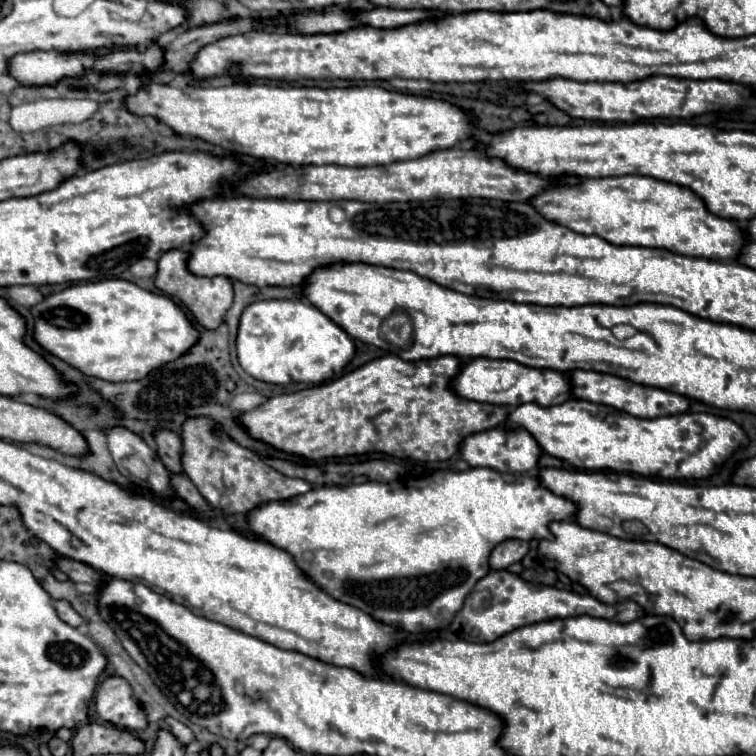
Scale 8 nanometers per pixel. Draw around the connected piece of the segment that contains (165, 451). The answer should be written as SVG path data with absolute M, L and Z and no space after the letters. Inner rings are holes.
M160 431L160 433L154 435L154 441L158 445L156 447L158 457L166 465L166 469L172 471L172 473L184 473L184 467L182 467L182 453L184 453L182 439L172 431Z

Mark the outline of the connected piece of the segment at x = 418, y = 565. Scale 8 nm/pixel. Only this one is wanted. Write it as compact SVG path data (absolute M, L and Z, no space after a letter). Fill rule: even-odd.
M476 467L466 471L436 471L430 477L404 483L368 481L342 489L318 487L288 501L260 505L250 513L248 523L264 541L288 551L296 559L296 565L334 599L354 605L386 625L422 635L450 627L468 593L490 573L488 557L498 543L508 539L552 541L550 523L576 519L576 515L578 507L570 499L542 487L534 473L500 473Z

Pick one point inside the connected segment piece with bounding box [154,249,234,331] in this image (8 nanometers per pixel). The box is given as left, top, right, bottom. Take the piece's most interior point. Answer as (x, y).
(208, 300)

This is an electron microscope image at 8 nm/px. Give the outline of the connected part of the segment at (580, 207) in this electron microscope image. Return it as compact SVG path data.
M622 175L622 177L598 177L598 179L580 179L574 185L564 185L552 181L548 189L528 201L544 219L564 225L582 235L598 235L612 245L636 245L636 247L654 247L668 249L672 253L704 257L704 259L736 259L742 249L742 229L732 221L712 215L702 199L686 187L658 181L644 175Z

